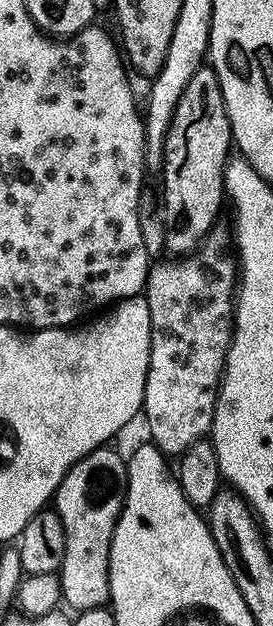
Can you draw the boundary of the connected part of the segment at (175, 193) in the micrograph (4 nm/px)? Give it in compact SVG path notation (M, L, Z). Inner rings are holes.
M203 66L192 74L180 102L176 102L176 114L172 114L172 126L168 126L166 135L166 155L162 157L162 212L166 215L166 248L171 257L181 258L194 251L210 233L211 228L219 223L218 211L224 208L226 190L226 161L232 156L232 137L230 119L224 106L224 94L214 69Z

